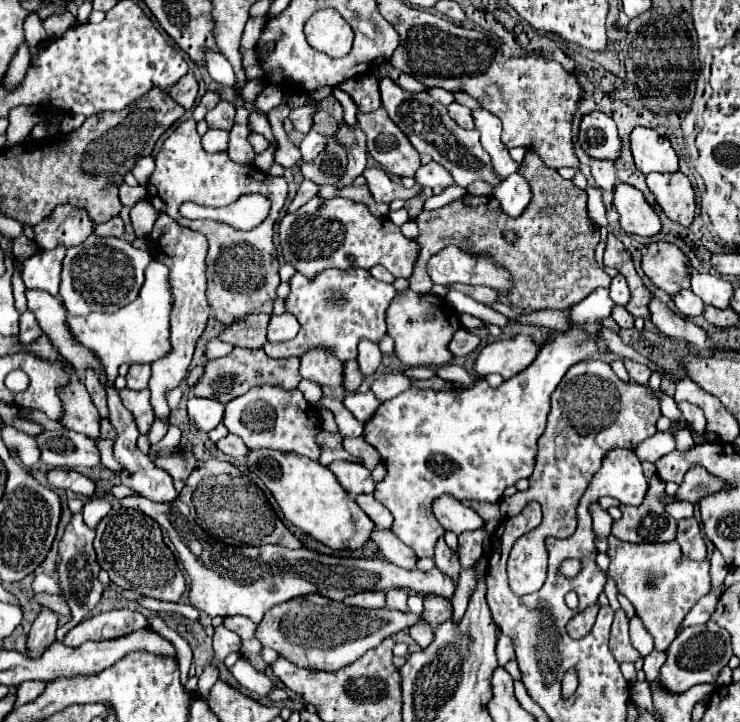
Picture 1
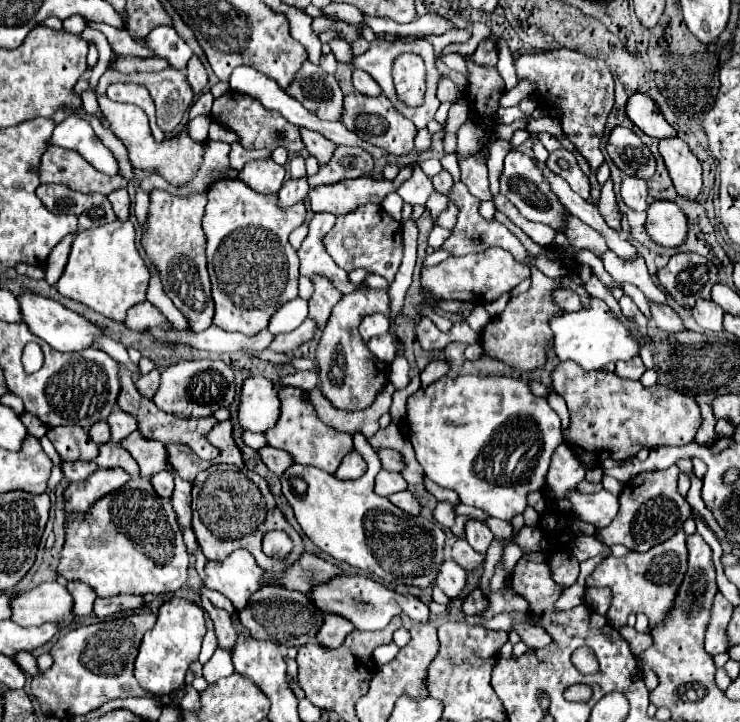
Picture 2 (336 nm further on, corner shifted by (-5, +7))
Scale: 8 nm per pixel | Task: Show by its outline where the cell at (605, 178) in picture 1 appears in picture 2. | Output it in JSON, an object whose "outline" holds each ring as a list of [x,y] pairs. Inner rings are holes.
{"outline":[[[624,176],[622,186],[620,186],[620,194],[622,194],[622,200],[628,208],[632,208],[632,210],[646,210],[648,208],[650,198],[648,198],[648,190],[646,190],[644,180]]]}

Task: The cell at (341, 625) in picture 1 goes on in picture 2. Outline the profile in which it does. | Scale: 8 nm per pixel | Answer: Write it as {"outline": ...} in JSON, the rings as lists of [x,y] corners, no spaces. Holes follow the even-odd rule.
{"outline":[[[274,586],[260,588],[250,598],[250,604],[246,606],[246,610],[242,610],[238,616],[240,616],[240,622],[250,630],[252,638],[270,640],[278,646],[296,646],[296,648],[304,646],[308,642],[314,642],[314,638],[324,622],[322,610],[318,610],[314,606],[314,602],[310,602],[310,598],[306,598],[306,594],[286,590],[286,588],[274,588]]]}

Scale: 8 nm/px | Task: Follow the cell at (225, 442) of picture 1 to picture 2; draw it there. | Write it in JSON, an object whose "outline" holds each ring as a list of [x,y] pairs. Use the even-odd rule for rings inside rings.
{"outline":[[[264,446],[262,450],[258,450],[258,454],[260,454],[260,460],[262,460],[262,462],[264,462],[276,476],[284,474],[284,470],[292,464],[290,454],[286,454],[284,450],[278,450],[278,448]]]}

